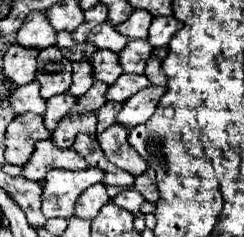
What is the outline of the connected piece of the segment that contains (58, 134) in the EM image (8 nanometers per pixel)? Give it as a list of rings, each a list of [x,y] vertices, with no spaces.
[[[88,113],[88,115],[66,115],[58,127],[52,131],[52,143],[56,147],[68,149],[72,147],[74,139],[78,133],[88,133],[94,135],[96,133],[96,113]]]

